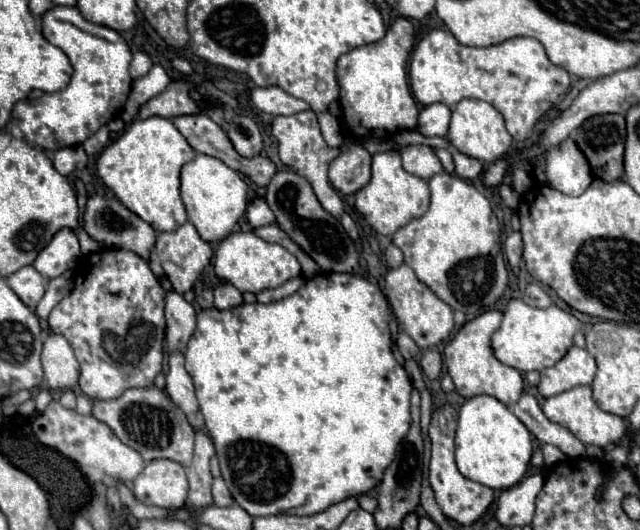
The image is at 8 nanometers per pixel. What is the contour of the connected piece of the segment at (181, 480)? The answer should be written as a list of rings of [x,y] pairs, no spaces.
[[[168,459],[150,461],[144,471],[134,479],[132,491],[138,501],[166,509],[182,507],[188,495],[186,469]]]

